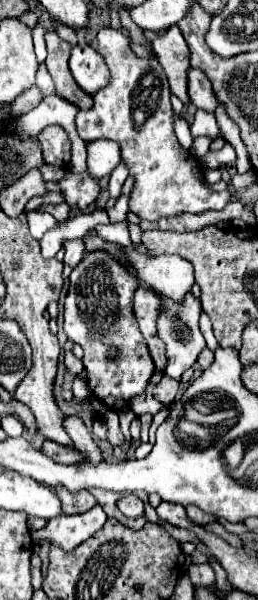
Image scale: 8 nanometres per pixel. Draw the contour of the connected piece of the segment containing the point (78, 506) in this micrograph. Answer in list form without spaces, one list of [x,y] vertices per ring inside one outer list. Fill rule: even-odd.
[[[58,486],[56,494],[64,500],[64,514],[80,514],[96,506],[96,498],[90,492],[68,492],[64,486]]]

